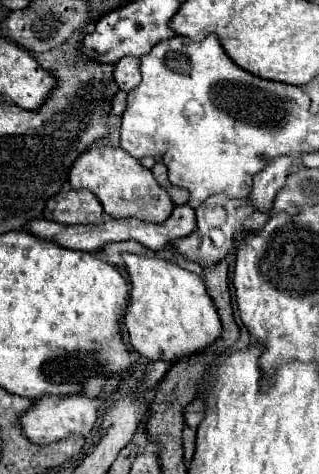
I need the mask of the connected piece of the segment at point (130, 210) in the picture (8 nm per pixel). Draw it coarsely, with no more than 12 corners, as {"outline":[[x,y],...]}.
{"outline":[[89,148],[69,172],[115,220],[163,224],[169,194],[121,148]]}

